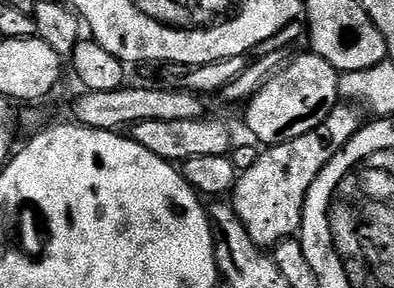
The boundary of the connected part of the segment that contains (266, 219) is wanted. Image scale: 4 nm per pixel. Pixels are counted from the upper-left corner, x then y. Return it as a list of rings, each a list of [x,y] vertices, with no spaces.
[[[338,106],[330,110],[328,117],[317,128],[310,130],[310,134],[302,134],[302,138],[294,138],[290,142],[265,147],[264,153],[245,172],[243,169],[239,173],[236,187],[230,193],[230,203],[257,248],[275,249],[281,240],[295,237],[299,233],[300,224],[304,221],[304,203],[310,186],[318,178],[320,171],[348,145],[350,138],[354,138],[354,134],[360,132],[362,127],[360,115],[362,112],[359,107]]]

